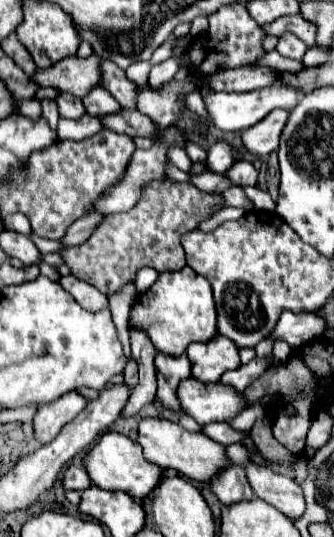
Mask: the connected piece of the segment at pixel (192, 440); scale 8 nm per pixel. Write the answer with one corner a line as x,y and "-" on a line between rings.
143,419
139,423
139,437
137,443
143,447
143,455
147,461
163,467
163,469
177,469
181,475
195,479
199,483
211,483
219,471
231,467
231,459
225,455
225,447
215,443
203,433
191,433
177,423
167,419

